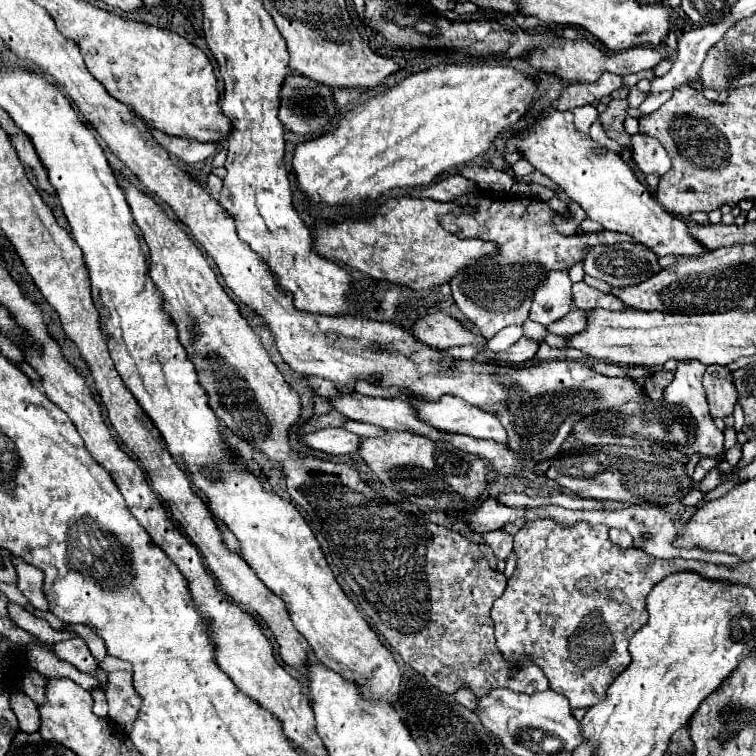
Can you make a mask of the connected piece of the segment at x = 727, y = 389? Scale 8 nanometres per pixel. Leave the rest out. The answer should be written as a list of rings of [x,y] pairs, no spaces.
[[[709,365],[703,375],[703,387],[713,417],[725,417],[733,413],[733,405],[737,403],[737,389],[731,369],[721,365]]]

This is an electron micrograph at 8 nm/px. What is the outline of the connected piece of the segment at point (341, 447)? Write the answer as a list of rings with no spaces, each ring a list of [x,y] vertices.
[[[339,427],[339,429],[321,429],[309,435],[301,437],[305,445],[319,449],[329,455],[345,455],[345,453],[355,453],[361,445],[361,437]]]

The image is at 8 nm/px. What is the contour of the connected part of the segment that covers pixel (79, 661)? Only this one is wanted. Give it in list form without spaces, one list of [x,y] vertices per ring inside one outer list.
[[[73,637],[73,639],[67,639],[67,641],[55,643],[53,651],[59,659],[71,663],[81,673],[95,677],[97,671],[99,671],[99,661],[91,655],[91,651],[87,649],[87,643],[81,637]]]

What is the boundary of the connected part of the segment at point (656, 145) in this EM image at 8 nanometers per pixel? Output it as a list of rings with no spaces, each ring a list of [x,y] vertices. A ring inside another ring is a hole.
[[[637,133],[631,137],[631,149],[633,149],[633,159],[637,167],[645,175],[665,175],[671,169],[671,159],[665,151],[665,147],[649,135]]]

